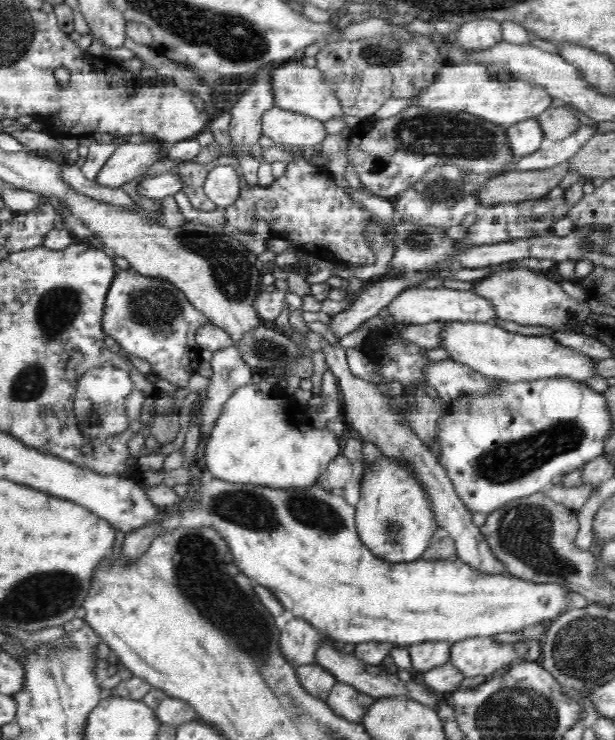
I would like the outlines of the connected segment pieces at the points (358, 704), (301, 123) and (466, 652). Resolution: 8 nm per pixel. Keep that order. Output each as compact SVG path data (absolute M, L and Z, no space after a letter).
M337 681L326 701L337 716L352 723L362 723L366 710L374 700L373 696L364 694L349 684Z
M280 108L269 109L262 118L263 135L276 145L317 149L329 136L322 121Z
M492 637L467 638L452 644L449 663L464 678L497 675L507 668L513 660L529 652L527 644L504 644Z

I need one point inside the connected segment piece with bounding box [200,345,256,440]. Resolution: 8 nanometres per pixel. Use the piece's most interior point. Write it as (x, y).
(230, 372)

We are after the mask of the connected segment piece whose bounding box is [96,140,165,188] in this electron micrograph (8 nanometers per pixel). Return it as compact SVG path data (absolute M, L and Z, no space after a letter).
M147 140L144 144L131 141L117 147L96 177L97 183L104 188L120 188L132 182L162 157L164 149L157 142Z

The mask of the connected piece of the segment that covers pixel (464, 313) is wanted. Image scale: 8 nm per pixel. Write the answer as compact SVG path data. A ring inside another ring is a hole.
M444 286L434 289L410 287L402 291L386 307L389 308L389 315L393 316L395 322L400 323L426 324L446 320L494 323L498 317L492 303L476 292L448 289Z

